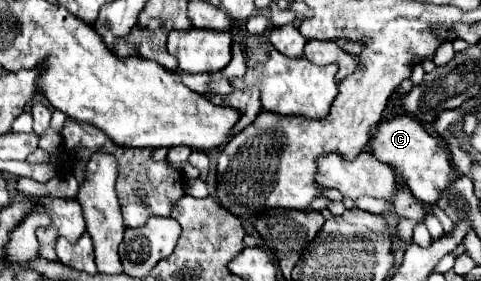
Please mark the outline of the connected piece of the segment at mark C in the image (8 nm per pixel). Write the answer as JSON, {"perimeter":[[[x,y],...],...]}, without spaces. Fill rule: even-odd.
{"perimeter":[[[409,115],[393,117],[385,123],[381,123],[373,137],[375,137],[375,141],[373,141],[375,157],[387,165],[399,167],[411,193],[427,205],[435,205],[439,201],[441,193],[447,189],[447,185],[461,177],[459,171],[453,167],[447,149],[441,147],[441,139],[435,135],[429,135],[423,129],[423,125]]]}

